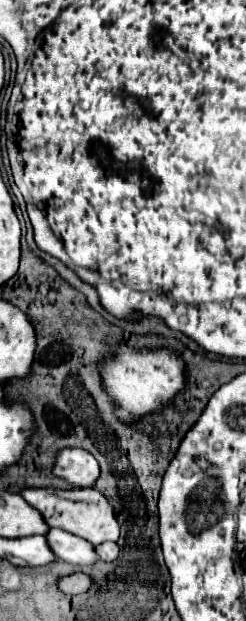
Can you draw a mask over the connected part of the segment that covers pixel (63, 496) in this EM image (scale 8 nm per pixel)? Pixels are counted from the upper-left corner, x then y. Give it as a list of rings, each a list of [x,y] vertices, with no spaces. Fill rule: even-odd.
[[[22,488],[22,498],[28,500],[48,522],[48,526],[68,530],[92,544],[102,544],[106,540],[118,540],[120,524],[114,516],[112,506],[108,500],[94,488],[70,488],[70,490],[56,490],[56,488]]]

